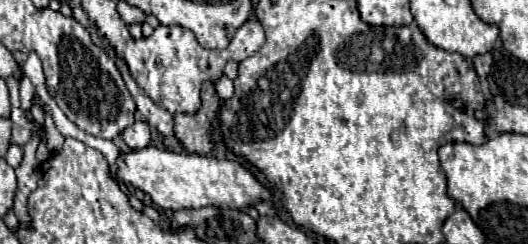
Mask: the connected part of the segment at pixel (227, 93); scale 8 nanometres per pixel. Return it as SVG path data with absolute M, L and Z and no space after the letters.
M223 77L223 79L219 79L217 83L215 83L215 89L217 89L217 95L219 95L219 99L231 99L233 97L233 81L231 79L227 79L227 77Z

